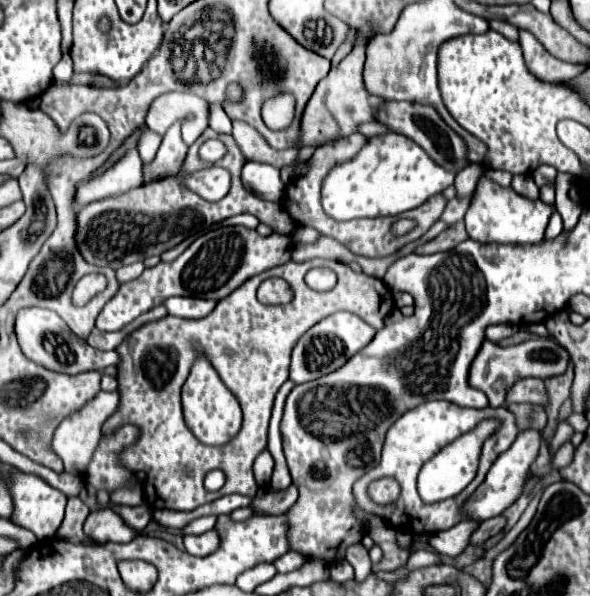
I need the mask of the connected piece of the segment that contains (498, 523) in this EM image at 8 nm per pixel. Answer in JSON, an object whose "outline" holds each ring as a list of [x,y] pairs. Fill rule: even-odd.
{"outline":[[[497,515],[497,517],[493,517],[493,519],[483,521],[481,527],[473,533],[471,543],[473,543],[473,545],[481,545],[481,543],[485,543],[489,537],[497,535],[499,531],[503,531],[505,525],[507,525],[507,517],[503,517],[503,515]]]}

